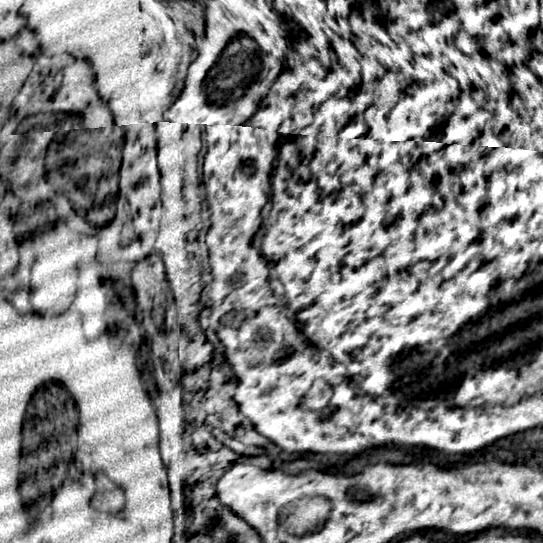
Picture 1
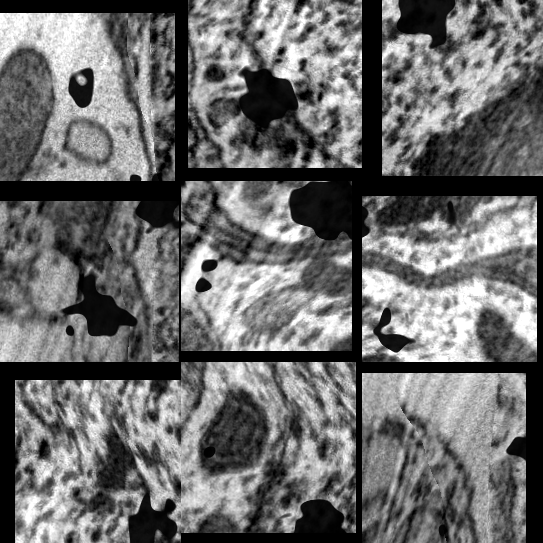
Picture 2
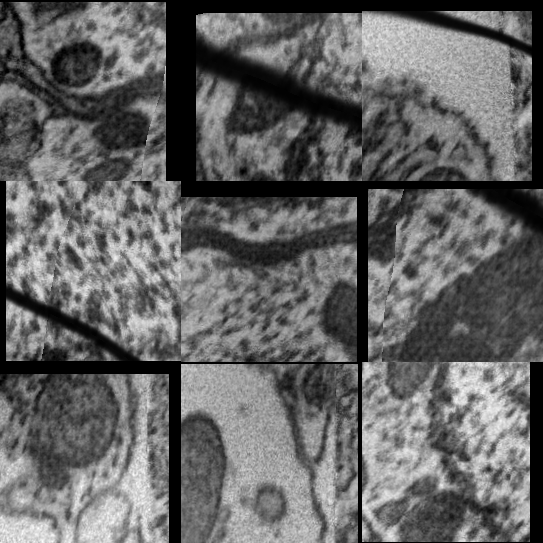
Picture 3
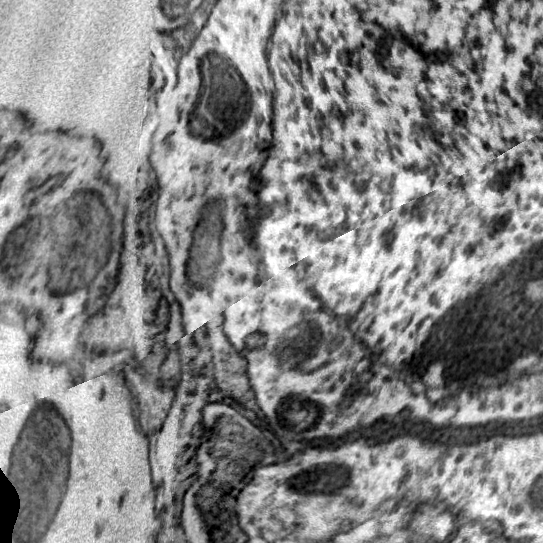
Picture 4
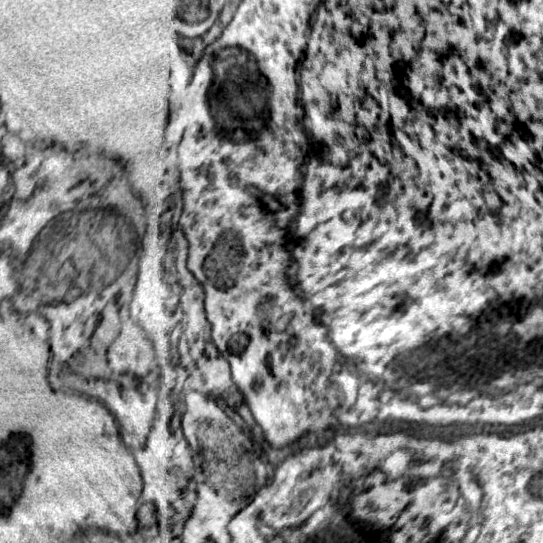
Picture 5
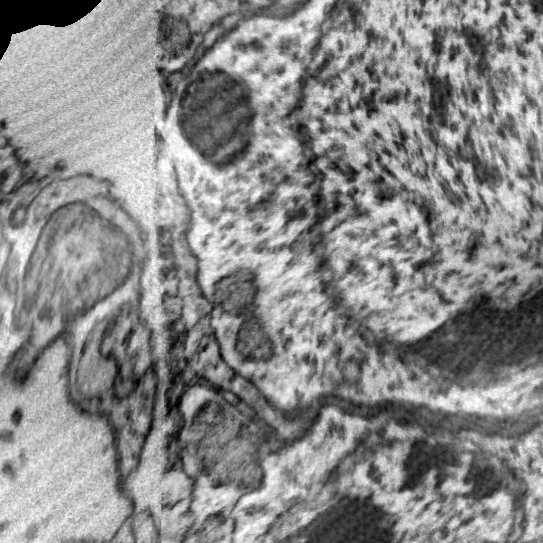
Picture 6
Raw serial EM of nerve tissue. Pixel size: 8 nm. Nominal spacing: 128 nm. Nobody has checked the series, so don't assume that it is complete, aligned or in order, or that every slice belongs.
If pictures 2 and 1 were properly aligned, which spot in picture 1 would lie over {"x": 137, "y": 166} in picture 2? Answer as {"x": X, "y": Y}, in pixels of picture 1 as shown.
{"x": 157, "y": 514}

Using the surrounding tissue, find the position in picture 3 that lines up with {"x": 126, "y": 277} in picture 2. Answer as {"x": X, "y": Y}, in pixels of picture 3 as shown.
{"x": 119, "y": 482}

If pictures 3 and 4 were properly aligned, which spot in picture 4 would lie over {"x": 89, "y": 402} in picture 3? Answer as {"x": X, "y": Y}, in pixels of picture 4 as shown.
{"x": 81, "y": 206}

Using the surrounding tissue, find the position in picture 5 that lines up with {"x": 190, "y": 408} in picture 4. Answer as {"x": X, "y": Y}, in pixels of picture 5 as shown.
{"x": 176, "y": 421}

